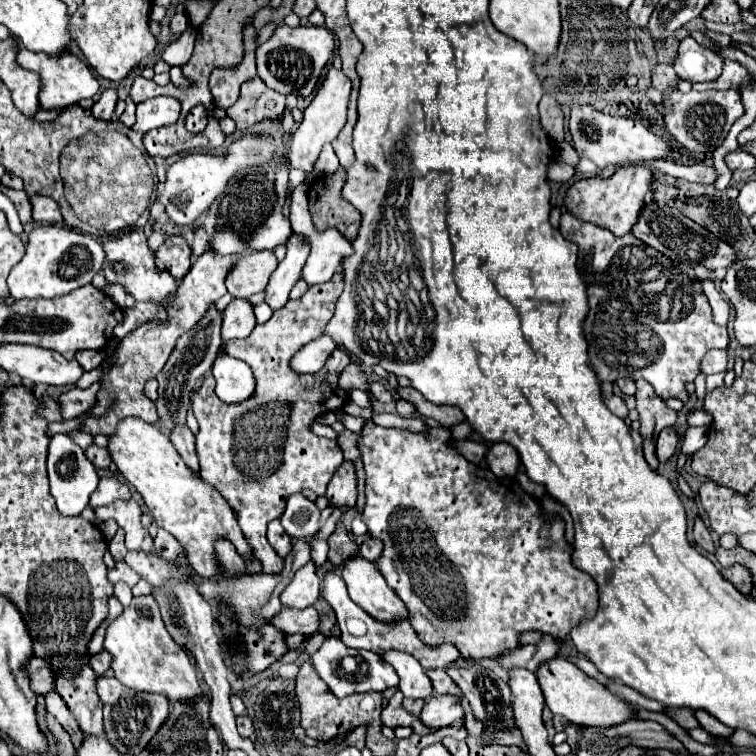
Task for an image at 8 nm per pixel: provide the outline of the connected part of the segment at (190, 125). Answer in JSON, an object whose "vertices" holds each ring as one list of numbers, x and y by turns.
{"vertices":[[197,104,195,108,189,110,189,114,185,118,185,128,193,134,201,134,207,126,207,120,209,120,207,118,207,108,203,104]]}

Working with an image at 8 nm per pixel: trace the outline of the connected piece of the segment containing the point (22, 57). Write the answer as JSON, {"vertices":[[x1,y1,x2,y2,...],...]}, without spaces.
{"vertices":[[13,36,13,38,15,38,15,48,17,48,17,64,25,70,39,72,39,76,41,76,43,92,41,92,39,100,41,100,41,106,45,110,57,108,57,106,61,106,61,108,73,106,79,100,93,98,99,92,99,82,93,76,91,68,83,60,79,60,73,52,63,52,59,56,49,56,49,54,43,54,43,52,31,52,21,44,21,40,17,36]]}

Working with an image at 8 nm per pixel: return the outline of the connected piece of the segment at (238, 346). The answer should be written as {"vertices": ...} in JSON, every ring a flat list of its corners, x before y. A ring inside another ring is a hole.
{"vertices":[[343,270,335,272,335,276,325,284,309,286,309,290,299,300,289,300,283,308,273,312,269,322,257,324,247,338,223,342,223,350,229,356,241,358,251,366,255,374,255,394,251,398,237,404,223,404,223,400,215,396,215,380,209,378,193,396,193,414,199,422,199,434,195,438,195,444,201,464,201,478,207,480,207,484,211,484,231,504,235,512,235,520,247,544,251,546,255,558,261,562,263,574,279,576,283,570,283,558,279,558,279,554,271,548,271,544,265,538,267,524,283,514,283,504,289,494,301,492,305,488,313,488,313,492,323,496,331,476,335,474,335,468,343,462,343,452,339,444,329,438,313,434,311,426,317,420,317,416,325,412,337,412,345,406,347,392,339,388,339,376,349,366,351,360,349,354,341,348,335,348,327,358,325,366,315,374,299,374,289,364,295,352,299,352,305,344,325,334,325,326,333,316,335,302,341,296,341,292,343,292]]}

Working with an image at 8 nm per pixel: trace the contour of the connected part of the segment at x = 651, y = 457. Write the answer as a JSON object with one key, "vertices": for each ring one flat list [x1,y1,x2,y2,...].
{"vertices":[[637,380,637,392,635,392,635,400,637,400,637,412,639,412,639,432,643,438,643,454,647,464,657,470,659,462,655,456,655,440,659,436,659,432,663,428,669,428,675,424,677,420,677,412,667,408,667,404,655,396,651,384,647,384,645,380]]}

